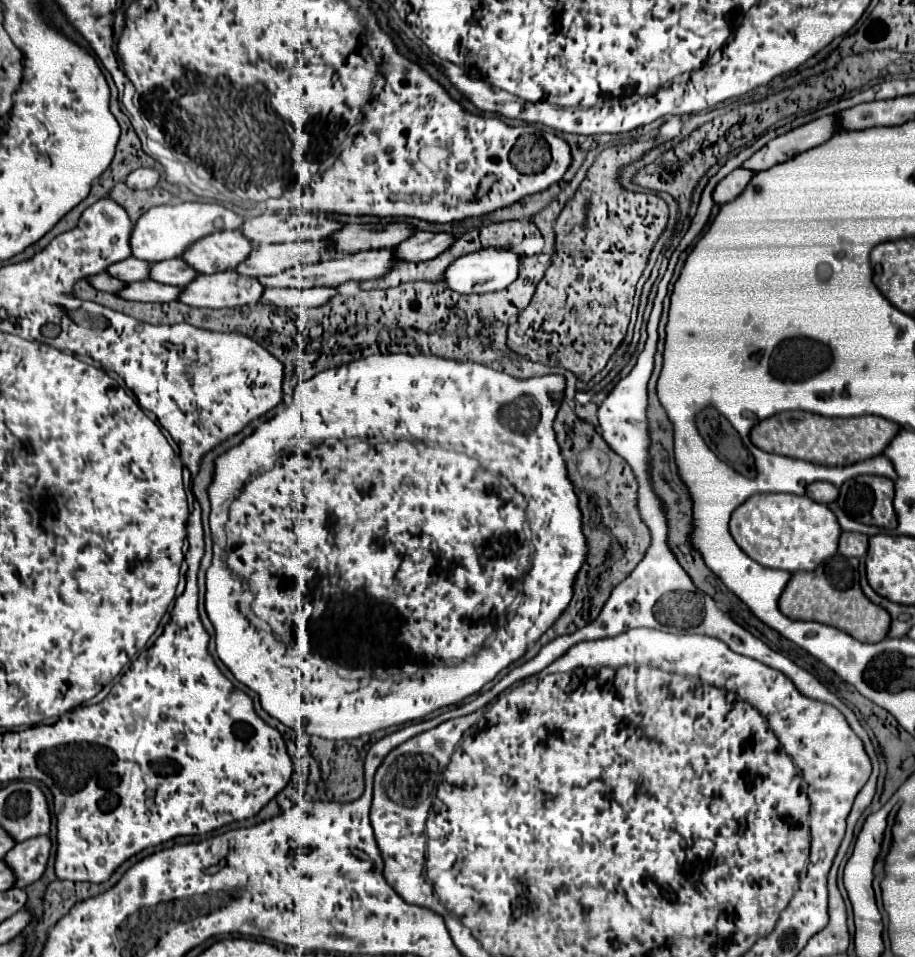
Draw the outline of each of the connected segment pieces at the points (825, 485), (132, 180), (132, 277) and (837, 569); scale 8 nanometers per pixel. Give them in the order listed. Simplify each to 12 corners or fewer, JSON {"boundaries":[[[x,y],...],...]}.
{"boundaries":[[[812,482],[806,496],[820,504],[836,502],[838,488],[830,482]],[[138,168],[126,176],[126,186],[134,190],[154,188],[158,172]],[[134,256],[114,262],[106,270],[130,284],[146,280],[150,262]],[[834,554],[792,574],[780,610],[870,644],[890,614],[862,594],[850,560]]]}

